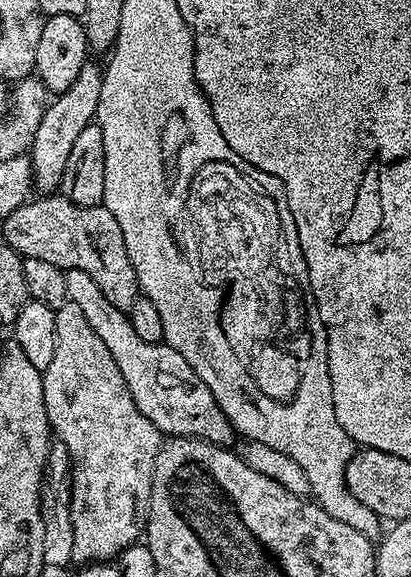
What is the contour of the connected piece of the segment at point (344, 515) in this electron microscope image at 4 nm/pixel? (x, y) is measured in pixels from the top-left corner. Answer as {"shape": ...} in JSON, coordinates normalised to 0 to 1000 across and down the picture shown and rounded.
{"shape":[[[287,61],[263,101],[268,104],[253,109],[248,125],[234,201],[243,231],[253,231],[253,341],[246,357],[282,376],[282,390],[292,390],[292,404],[302,404],[302,432],[311,432],[311,452],[321,452],[336,503],[353,518],[370,522],[370,529],[380,529],[389,556],[399,562],[399,593],[428,605],[428,612],[438,612],[438,619],[467,633],[477,653],[511,671],[535,709],[582,756],[601,754],[601,763],[681,778],[681,785],[701,785],[701,792],[710,792],[710,799],[740,813],[754,858],[788,882],[788,889],[798,889],[798,896],[818,896],[818,903],[856,910],[866,924],[888,927],[903,938],[917,936],[925,927],[920,893],[876,875],[876,868],[866,868],[866,861],[856,861],[842,846],[842,808],[864,785],[866,769],[818,730],[808,653],[798,646],[798,584],[788,556],[779,556],[779,536],[759,529],[749,542],[757,605],[732,638],[725,679],[703,697],[672,695],[633,678],[582,603],[564,593],[562,582],[560,588],[550,582],[540,568],[538,508],[491,485],[477,458],[443,451],[443,392],[457,386],[460,350],[516,352],[516,373],[530,393],[530,386],[545,390],[574,380],[574,362],[584,362],[584,352],[633,315],[630,298],[589,286],[569,289],[574,276],[567,267],[550,265],[543,276],[521,276],[511,263],[511,227],[516,234],[523,225],[521,205],[516,182],[472,132],[472,75],[336,75],[336,61]]]}

